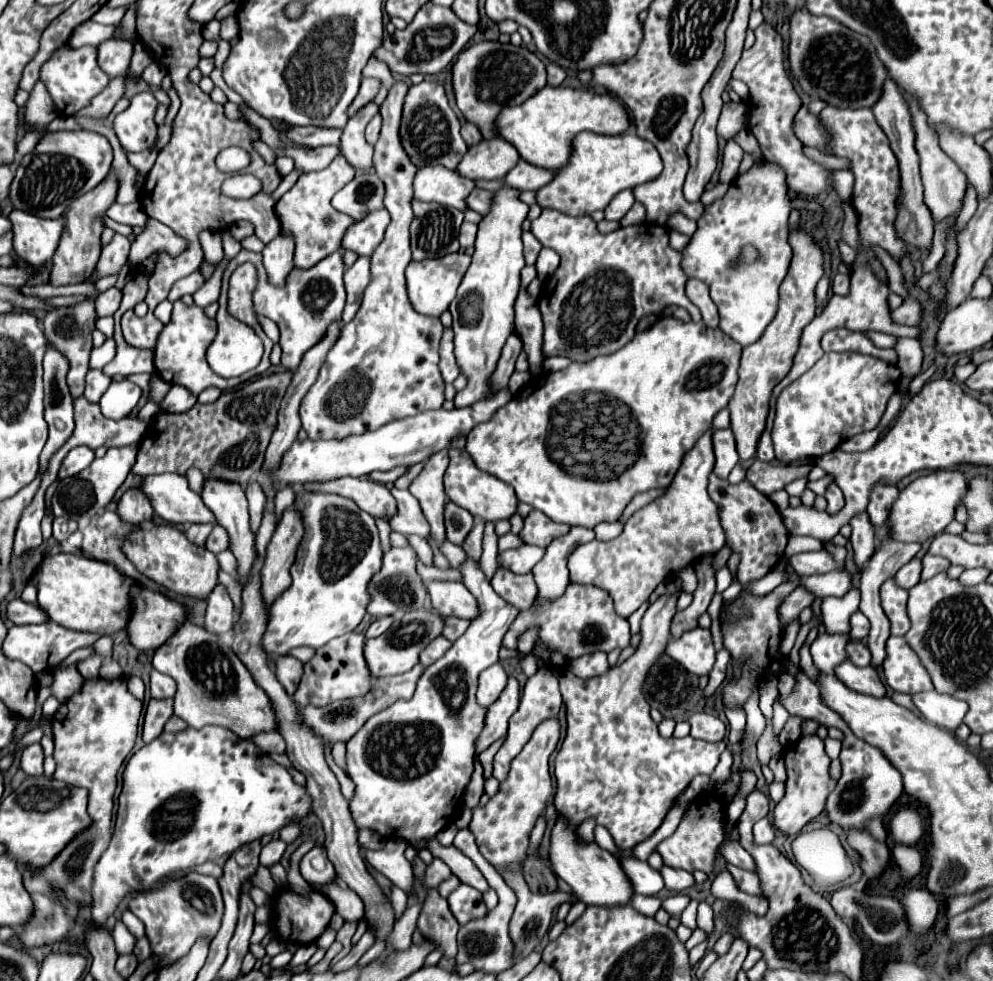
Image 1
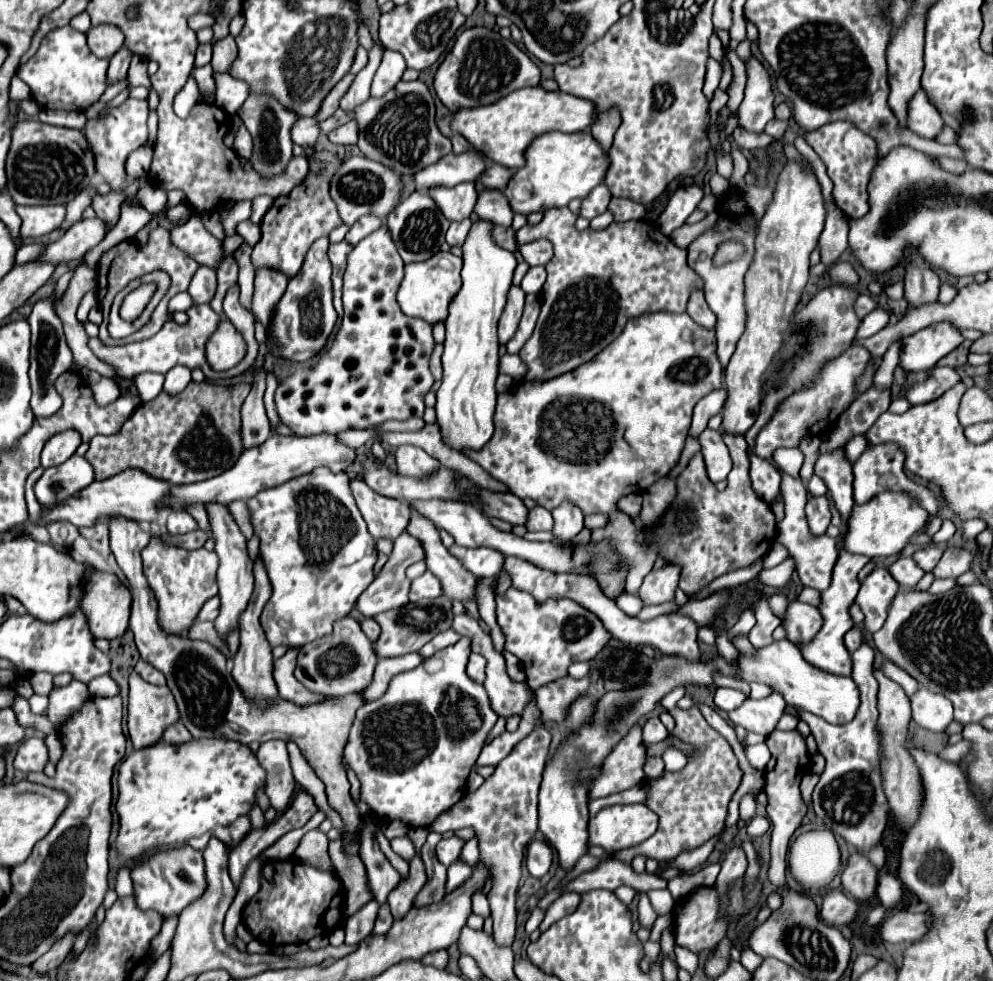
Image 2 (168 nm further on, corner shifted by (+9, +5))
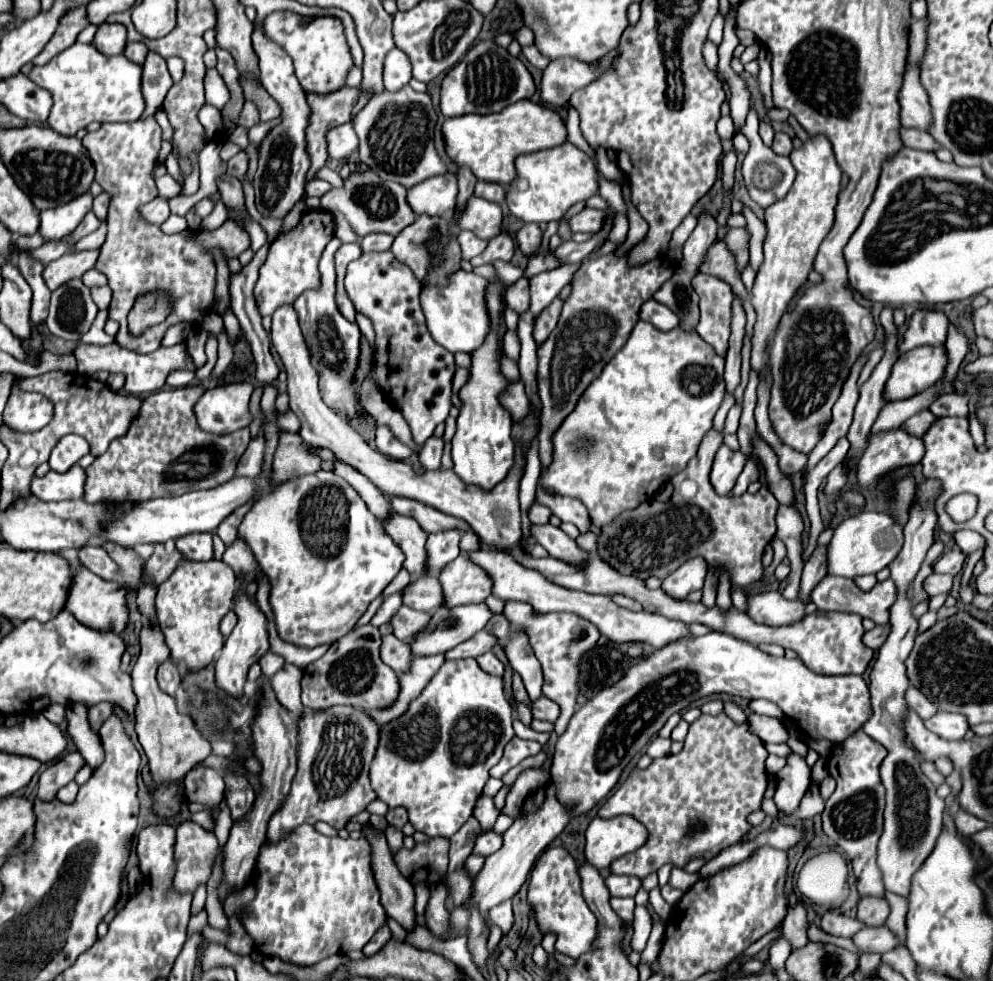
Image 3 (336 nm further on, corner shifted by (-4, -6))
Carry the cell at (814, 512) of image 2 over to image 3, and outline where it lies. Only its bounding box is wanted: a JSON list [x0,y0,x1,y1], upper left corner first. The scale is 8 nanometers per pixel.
[799,546,825,604]

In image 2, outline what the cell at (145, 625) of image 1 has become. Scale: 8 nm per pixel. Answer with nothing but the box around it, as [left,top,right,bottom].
[84,569,132,639]

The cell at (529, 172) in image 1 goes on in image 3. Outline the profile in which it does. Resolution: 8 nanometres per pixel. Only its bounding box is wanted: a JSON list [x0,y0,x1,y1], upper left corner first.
[473,182,505,204]

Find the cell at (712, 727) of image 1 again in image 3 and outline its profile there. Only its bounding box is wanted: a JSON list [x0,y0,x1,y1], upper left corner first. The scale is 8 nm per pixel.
[597,712,769,878]

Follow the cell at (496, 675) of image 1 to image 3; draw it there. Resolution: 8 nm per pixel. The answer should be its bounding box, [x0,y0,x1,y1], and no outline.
[477,652,503,676]

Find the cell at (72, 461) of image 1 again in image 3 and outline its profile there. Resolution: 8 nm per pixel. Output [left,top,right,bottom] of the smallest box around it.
[49,436,89,472]

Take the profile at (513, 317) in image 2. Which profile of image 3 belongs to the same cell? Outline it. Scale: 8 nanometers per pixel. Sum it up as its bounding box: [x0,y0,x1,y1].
[505,278,529,314]

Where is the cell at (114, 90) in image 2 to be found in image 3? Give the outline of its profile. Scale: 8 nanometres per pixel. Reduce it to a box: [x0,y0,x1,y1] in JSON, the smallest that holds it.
[140,52,173,120]

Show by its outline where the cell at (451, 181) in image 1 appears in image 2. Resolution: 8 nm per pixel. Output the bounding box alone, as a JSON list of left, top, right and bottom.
[428,183,478,221]

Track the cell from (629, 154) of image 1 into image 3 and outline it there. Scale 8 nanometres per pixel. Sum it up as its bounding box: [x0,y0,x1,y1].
[505,142,599,222]

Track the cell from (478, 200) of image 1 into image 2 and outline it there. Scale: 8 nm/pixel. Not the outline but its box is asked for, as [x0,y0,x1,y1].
[474,189,512,225]

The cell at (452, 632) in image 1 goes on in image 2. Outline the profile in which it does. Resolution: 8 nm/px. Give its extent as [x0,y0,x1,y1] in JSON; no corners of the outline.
[452,615,530,717]

